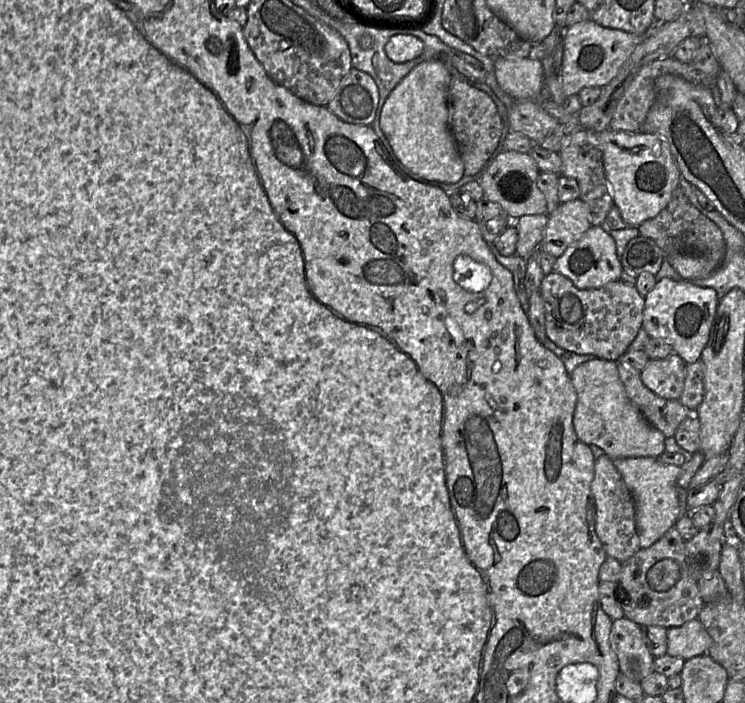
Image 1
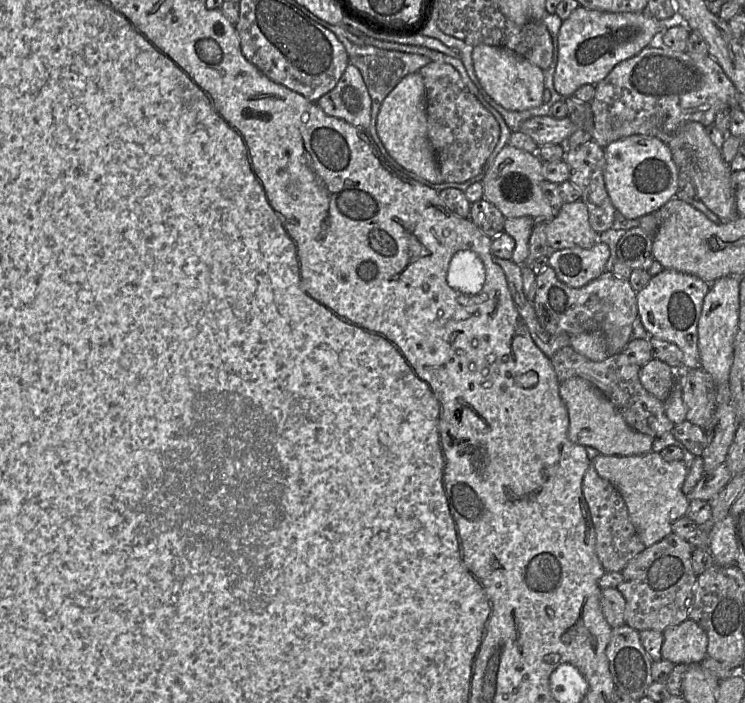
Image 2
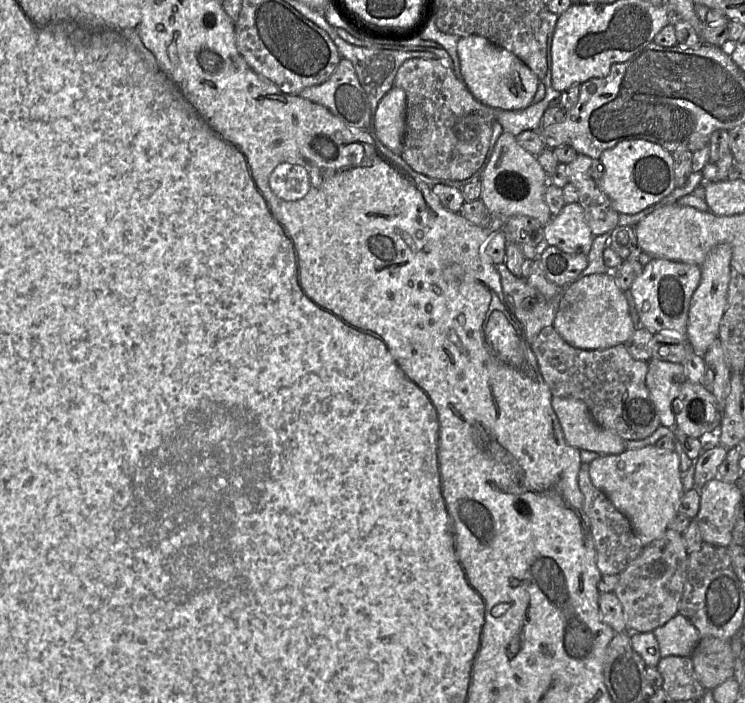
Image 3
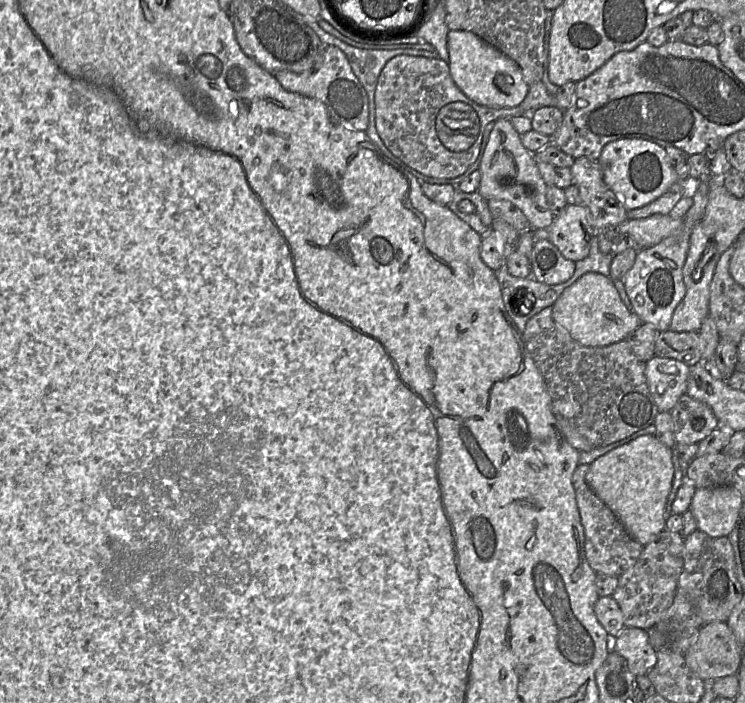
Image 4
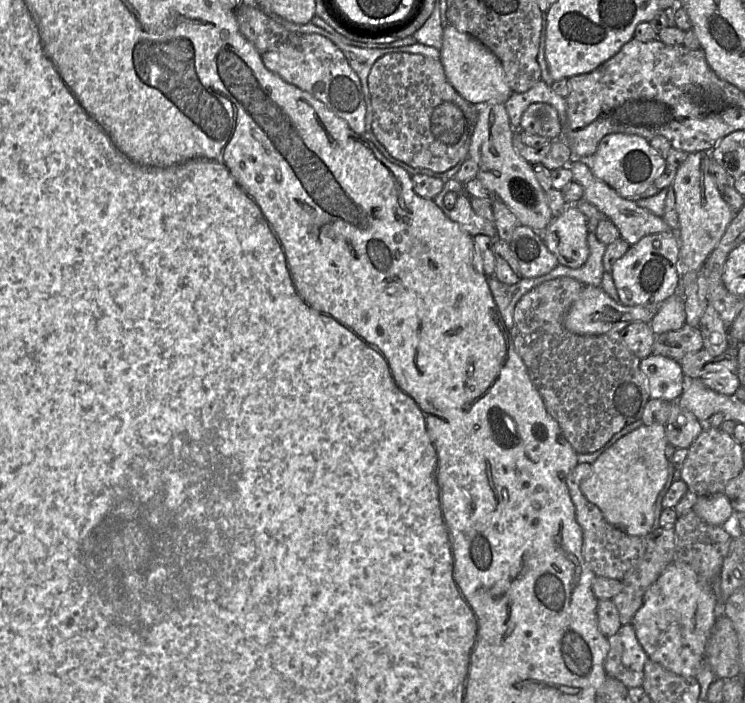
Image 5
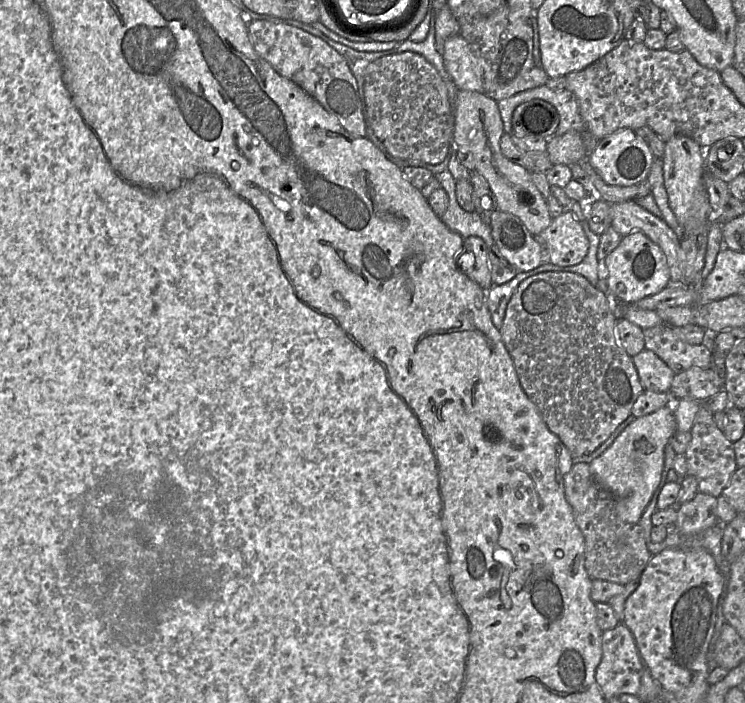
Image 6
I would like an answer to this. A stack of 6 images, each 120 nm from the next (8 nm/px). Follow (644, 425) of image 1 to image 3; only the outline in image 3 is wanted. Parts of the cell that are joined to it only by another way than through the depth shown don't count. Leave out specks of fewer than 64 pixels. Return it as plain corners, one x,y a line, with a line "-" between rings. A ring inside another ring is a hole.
553,396
552,407
570,446
597,452
600,456
620,454
628,449
623,438
593,420
583,401

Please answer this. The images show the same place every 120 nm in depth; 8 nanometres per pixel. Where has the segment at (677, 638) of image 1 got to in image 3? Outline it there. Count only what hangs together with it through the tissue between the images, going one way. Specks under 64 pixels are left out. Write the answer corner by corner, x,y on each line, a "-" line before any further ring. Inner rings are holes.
680,614
653,631
661,657
691,657
701,636
695,626

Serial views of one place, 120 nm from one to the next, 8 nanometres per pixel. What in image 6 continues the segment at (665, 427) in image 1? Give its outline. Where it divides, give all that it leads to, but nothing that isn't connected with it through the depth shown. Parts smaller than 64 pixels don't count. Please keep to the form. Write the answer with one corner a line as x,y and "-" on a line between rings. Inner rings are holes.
543,272
523,280
511,296
503,324
499,329
502,341
512,358
522,389
528,398
538,408
549,430
557,435
568,448
572,458
590,454
608,439
610,434
631,414
637,398
644,391
634,366
632,357
620,346
616,336
618,320
609,309
609,303
604,293
593,287
583,276
571,272

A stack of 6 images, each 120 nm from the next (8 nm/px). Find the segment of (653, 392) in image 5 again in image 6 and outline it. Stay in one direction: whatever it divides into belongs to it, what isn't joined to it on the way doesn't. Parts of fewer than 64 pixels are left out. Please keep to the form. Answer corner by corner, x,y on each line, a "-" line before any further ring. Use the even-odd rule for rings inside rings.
644,349
632,360
644,390
669,393
675,373
662,359

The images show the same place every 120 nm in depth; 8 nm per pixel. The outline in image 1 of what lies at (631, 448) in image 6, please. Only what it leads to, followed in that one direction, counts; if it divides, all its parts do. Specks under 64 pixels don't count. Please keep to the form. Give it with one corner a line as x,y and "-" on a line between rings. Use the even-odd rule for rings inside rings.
652,457
616,458
612,462
633,495
640,547
647,548
674,527
679,519
677,481
681,467
662,463

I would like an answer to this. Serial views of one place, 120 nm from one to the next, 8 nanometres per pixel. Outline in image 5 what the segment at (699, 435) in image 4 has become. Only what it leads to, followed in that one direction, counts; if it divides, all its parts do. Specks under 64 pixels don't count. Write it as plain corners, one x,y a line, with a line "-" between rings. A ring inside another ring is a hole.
675,402
672,403
665,428
670,444
676,449
687,449
704,429
704,422
699,421
692,412

